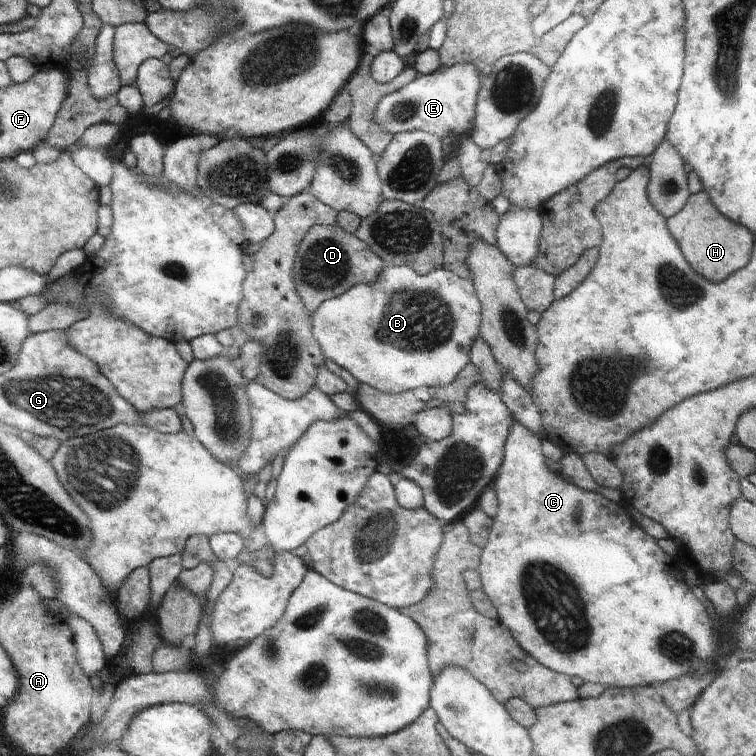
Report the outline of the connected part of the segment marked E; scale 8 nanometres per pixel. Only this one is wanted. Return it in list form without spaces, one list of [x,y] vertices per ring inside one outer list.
[[[464,62],[454,66],[443,66],[432,73],[419,75],[397,91],[384,96],[378,102],[374,120],[390,134],[406,131],[428,132],[434,136],[451,135],[466,137],[473,129],[477,94],[483,74],[478,70],[479,62]]]

